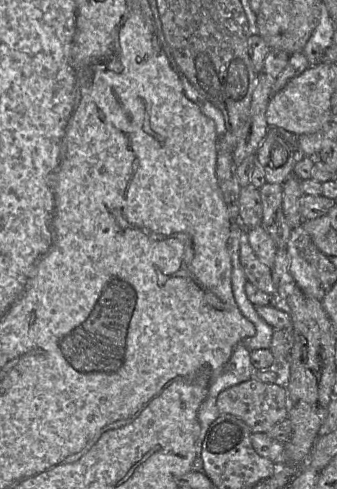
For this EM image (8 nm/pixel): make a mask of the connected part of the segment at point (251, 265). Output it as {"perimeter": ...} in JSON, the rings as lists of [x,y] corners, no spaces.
{"perimeter":[[[242,229],[240,239],[240,262],[247,280],[263,292],[276,295],[271,269],[262,263],[252,250],[247,230]]]}

